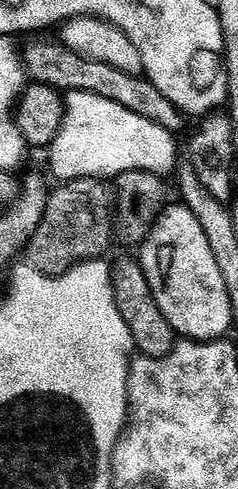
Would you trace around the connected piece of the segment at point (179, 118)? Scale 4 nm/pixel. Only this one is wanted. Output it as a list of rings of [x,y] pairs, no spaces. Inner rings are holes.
[[[38,42],[24,50],[24,69],[37,85],[51,86],[59,92],[91,94],[104,100],[112,100],[112,104],[120,104],[120,108],[128,108],[128,112],[136,112],[136,116],[152,120],[152,124],[164,128],[169,134],[181,135],[187,119],[172,104],[172,100],[168,100],[168,96],[164,96],[164,92],[160,92],[160,88],[156,88],[145,76],[128,76],[118,68],[96,64],[94,60],[82,58],[67,46],[54,42]]]

